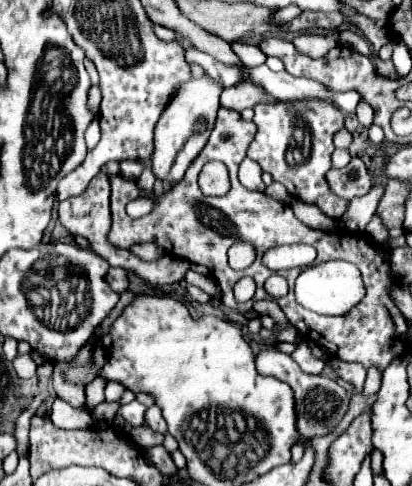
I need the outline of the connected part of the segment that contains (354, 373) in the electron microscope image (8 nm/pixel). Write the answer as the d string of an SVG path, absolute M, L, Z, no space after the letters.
M331 359L331 367L335 371L337 377L353 383L355 391L363 391L363 383L365 383L365 367L359 365L359 363L347 363L347 361L341 361L341 359Z

